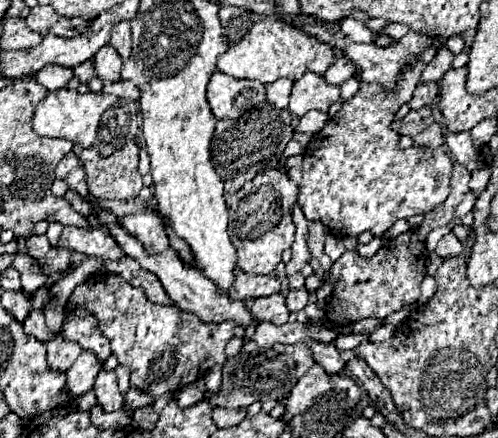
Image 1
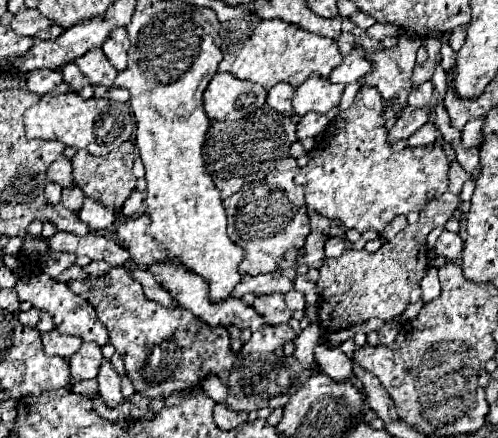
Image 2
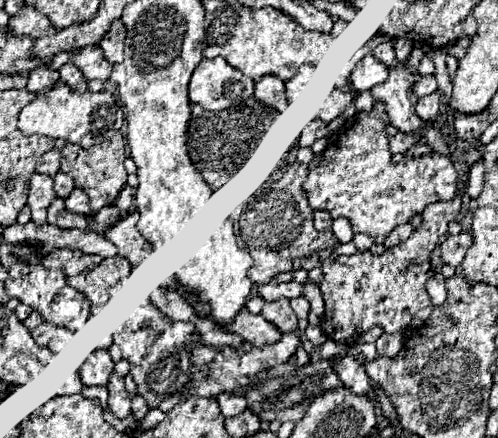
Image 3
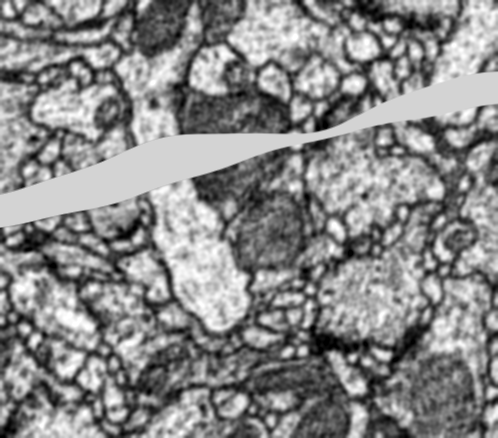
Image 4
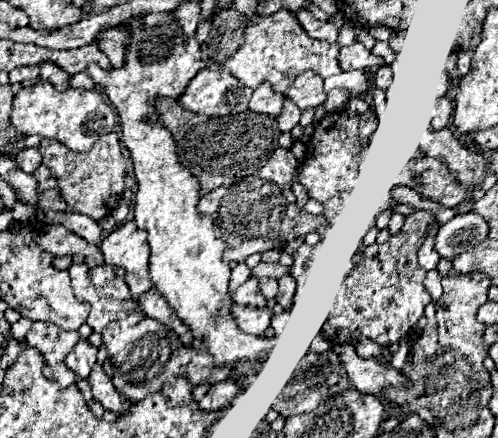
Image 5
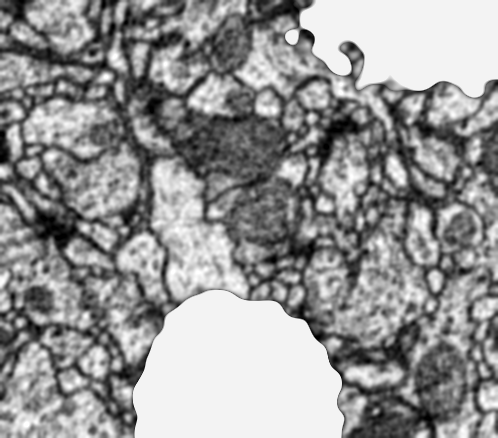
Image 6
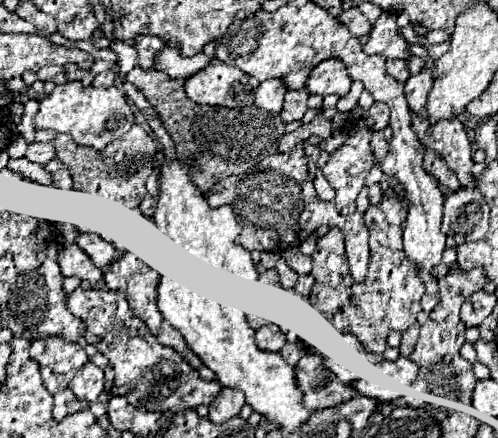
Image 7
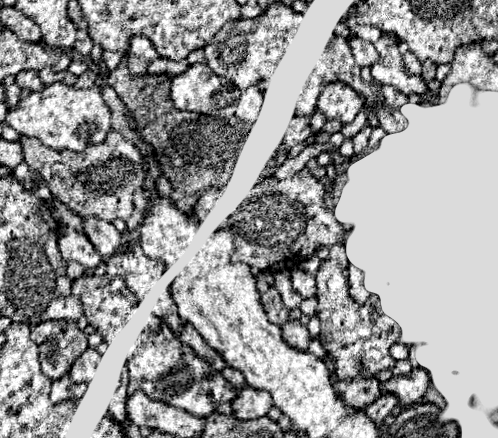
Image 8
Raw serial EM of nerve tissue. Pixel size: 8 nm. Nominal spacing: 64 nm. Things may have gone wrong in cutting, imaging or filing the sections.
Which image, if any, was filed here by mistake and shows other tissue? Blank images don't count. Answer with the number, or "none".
none

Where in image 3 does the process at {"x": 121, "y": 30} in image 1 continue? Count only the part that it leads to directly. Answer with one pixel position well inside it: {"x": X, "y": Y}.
{"x": 113, "y": 42}

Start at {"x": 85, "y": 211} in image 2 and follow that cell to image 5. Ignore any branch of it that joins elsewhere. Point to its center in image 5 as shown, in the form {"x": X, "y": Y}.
{"x": 49, "y": 201}

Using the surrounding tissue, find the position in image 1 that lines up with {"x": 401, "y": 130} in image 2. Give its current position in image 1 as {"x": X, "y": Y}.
{"x": 402, "y": 132}

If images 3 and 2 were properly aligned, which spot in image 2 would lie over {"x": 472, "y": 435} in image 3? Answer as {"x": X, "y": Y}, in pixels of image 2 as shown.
{"x": 468, "y": 431}

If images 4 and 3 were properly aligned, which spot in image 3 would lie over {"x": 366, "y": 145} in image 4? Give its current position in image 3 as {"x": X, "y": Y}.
{"x": 375, "y": 152}

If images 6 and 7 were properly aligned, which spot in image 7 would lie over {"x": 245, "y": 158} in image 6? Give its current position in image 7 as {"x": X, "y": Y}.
{"x": 246, "y": 146}

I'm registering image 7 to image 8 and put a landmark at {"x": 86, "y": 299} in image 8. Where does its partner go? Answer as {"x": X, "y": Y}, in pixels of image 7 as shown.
{"x": 82, "y": 313}

